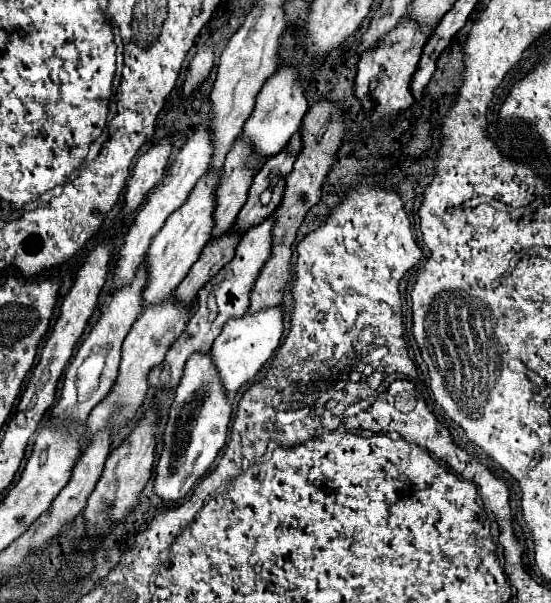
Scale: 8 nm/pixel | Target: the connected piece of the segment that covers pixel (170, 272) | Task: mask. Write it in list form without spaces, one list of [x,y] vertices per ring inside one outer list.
[[[216,170],[212,178],[208,178],[206,172],[204,178],[200,178],[200,182],[196,182],[196,186],[192,188],[188,202],[184,202],[182,206],[186,214],[172,214],[172,218],[168,218],[168,222],[164,224],[164,230],[160,230],[160,234],[156,234],[156,238],[152,240],[152,246],[146,254],[148,262],[148,286],[144,290],[146,304],[170,298],[176,286],[184,280],[184,274],[188,274],[188,270],[192,268],[192,262],[200,258],[200,250],[210,242],[212,226],[216,226],[212,220],[212,186],[216,186],[216,178],[220,178],[220,170]]]

